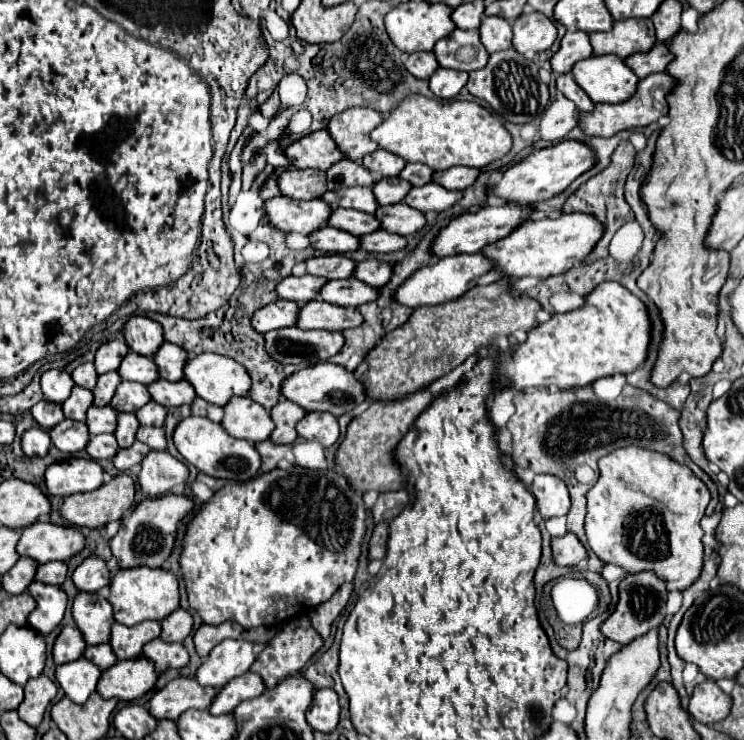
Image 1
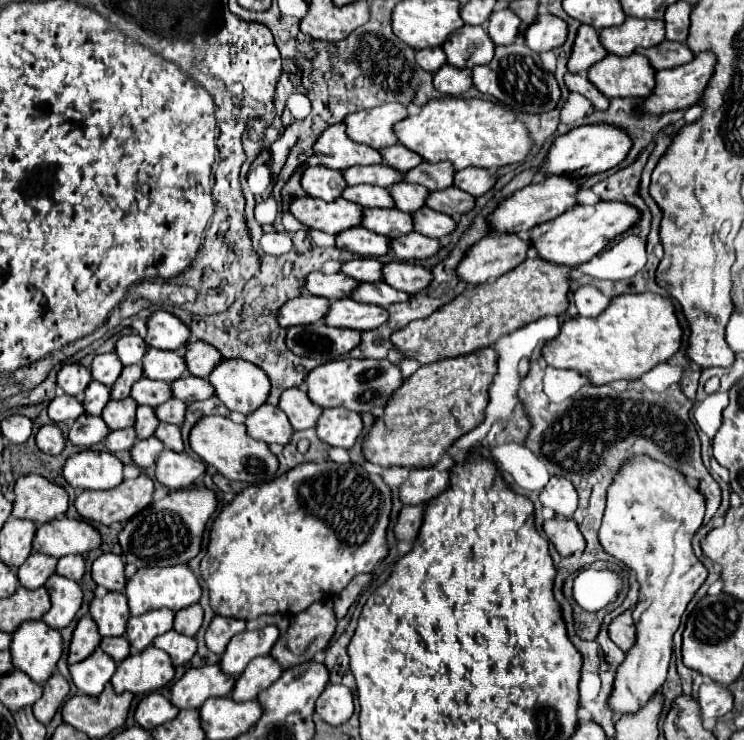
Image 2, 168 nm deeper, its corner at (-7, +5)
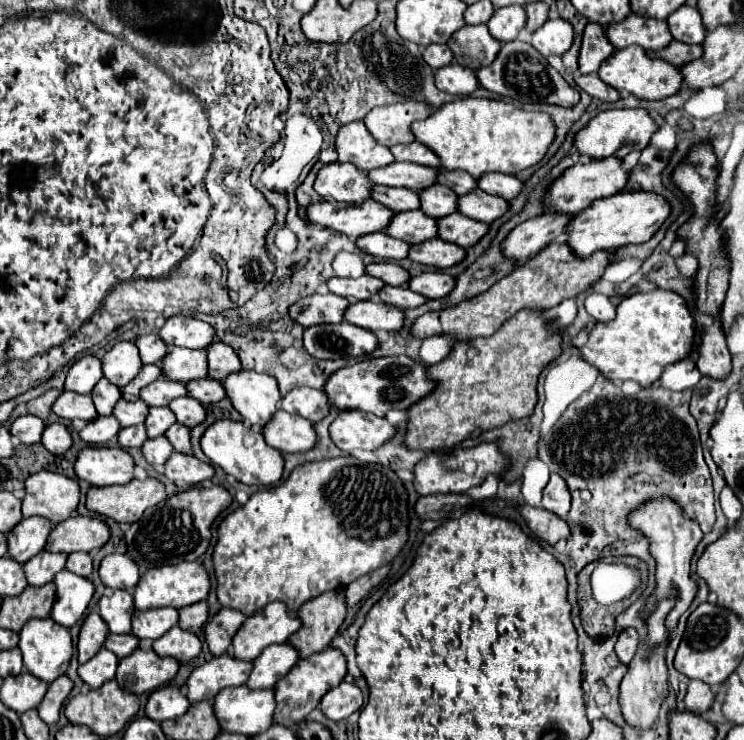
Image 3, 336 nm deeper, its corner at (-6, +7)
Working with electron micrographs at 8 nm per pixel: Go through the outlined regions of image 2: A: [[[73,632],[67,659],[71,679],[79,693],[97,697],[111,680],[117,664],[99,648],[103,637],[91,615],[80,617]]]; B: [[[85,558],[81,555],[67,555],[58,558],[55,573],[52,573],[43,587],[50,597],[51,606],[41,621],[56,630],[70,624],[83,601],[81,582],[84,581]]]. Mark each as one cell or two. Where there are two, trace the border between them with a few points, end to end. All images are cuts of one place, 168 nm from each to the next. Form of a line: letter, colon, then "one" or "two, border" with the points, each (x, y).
A: two, border (98, 648), (83, 659), (70, 665)
B: two, border (55, 573), (68, 578), (80, 583)

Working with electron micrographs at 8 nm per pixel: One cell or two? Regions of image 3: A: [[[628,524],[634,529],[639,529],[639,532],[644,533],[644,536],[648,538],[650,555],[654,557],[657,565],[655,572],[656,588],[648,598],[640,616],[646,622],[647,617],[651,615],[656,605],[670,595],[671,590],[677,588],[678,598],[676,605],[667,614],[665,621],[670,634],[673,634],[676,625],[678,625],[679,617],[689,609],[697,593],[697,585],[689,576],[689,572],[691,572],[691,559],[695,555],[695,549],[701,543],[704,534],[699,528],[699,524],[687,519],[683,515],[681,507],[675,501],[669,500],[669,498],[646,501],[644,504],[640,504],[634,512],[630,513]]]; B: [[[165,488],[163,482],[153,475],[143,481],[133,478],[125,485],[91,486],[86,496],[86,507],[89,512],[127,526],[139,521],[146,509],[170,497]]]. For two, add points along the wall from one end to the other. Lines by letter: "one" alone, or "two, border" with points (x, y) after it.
A: one
B: one

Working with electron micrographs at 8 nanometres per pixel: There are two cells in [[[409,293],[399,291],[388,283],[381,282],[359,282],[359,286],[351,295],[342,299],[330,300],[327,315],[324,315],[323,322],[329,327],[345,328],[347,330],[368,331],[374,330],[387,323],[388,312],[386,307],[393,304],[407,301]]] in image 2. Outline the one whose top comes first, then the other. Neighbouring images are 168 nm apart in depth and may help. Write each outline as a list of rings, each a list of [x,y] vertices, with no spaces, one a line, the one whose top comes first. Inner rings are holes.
[[[359,282],[359,286],[355,291],[352,291],[349,298],[358,303],[379,305],[379,307],[393,306],[393,304],[407,301],[410,297],[409,293],[399,291],[388,283],[381,282]]]
[[[349,297],[330,300],[323,322],[329,327],[347,330],[374,330],[387,323],[388,312],[379,305],[358,303]]]

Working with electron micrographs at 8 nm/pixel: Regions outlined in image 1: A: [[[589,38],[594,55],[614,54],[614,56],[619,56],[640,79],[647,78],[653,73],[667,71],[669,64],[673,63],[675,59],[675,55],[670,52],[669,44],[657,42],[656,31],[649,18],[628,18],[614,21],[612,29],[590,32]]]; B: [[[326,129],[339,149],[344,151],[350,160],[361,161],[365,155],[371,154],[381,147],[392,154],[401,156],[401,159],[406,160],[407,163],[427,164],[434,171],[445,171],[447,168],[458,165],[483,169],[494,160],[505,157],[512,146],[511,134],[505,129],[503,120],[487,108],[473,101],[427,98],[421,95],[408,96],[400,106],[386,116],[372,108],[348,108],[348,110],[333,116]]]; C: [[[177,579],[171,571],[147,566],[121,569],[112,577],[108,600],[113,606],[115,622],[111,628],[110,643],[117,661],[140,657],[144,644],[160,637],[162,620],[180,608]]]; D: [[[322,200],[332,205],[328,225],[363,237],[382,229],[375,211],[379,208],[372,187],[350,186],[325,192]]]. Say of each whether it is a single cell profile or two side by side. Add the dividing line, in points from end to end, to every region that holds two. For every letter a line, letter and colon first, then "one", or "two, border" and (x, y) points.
A: two, border (657, 42), (646, 51), (632, 53), (623, 60)
B: two, border (385, 116), (369, 135), (379, 146)
C: two, border (115, 621), (126, 625), (134, 625), (141, 621), (155, 619), (159, 623)
D: two, border (332, 207), (339, 206), (357, 209), (373, 215)

